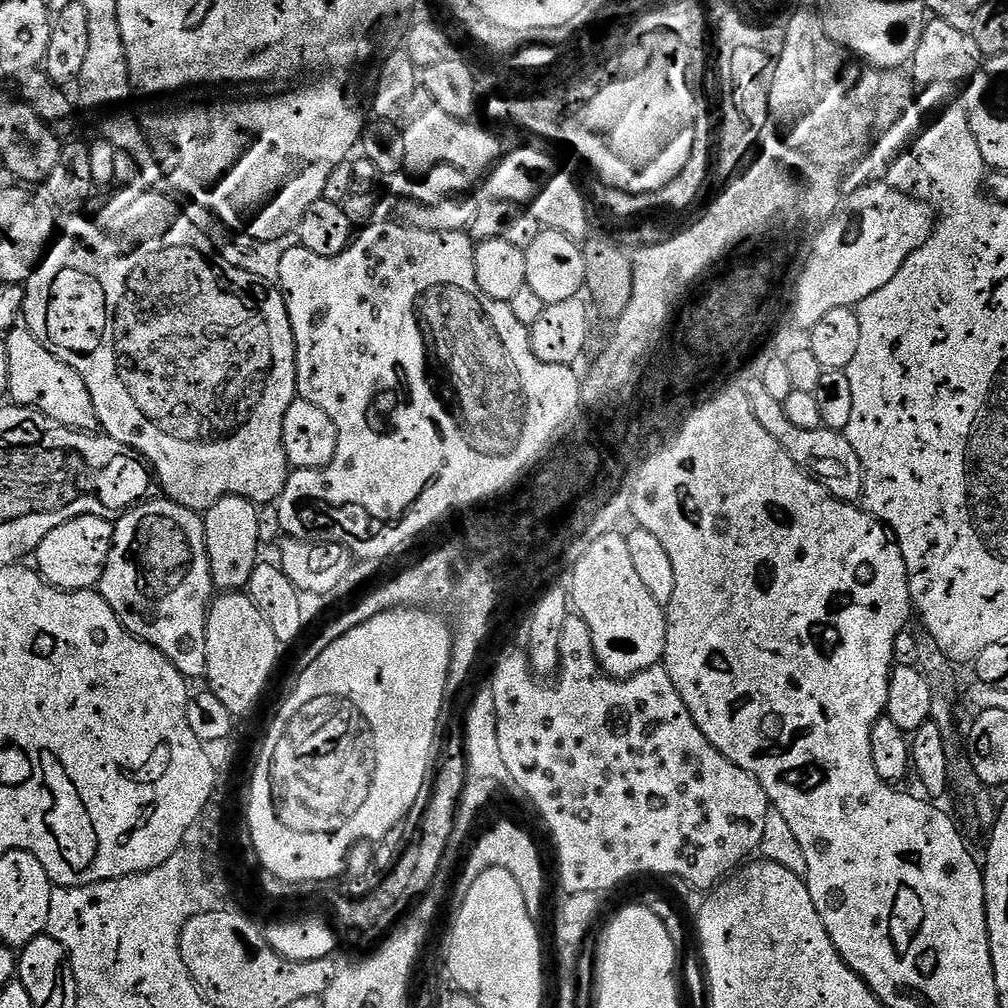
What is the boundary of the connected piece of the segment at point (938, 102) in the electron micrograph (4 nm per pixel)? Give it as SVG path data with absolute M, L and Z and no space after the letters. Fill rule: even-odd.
M929 19L922 30L922 40L910 61L912 80L920 91L918 104L925 113L935 113L953 103L961 95L962 89L971 80L982 63L978 42L974 42L971 32L963 32L945 20Z

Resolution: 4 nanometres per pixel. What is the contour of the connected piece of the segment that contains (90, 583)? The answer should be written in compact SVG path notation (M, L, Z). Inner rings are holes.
M79 516L46 534L34 553L34 567L50 586L63 592L87 592L99 585L112 549L113 521L107 516Z

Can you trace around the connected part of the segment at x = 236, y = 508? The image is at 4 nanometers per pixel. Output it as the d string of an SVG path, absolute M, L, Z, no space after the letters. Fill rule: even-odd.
M238 496L222 497L203 513L206 554L210 562L213 589L224 594L247 589L250 574L254 574L254 566L261 559L258 516L257 505Z

